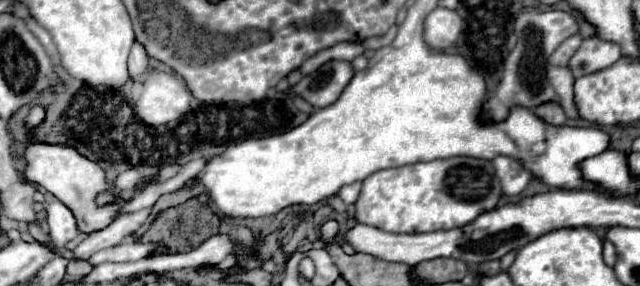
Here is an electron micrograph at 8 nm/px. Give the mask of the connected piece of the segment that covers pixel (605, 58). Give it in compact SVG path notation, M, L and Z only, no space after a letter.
M588 37L582 41L580 49L570 59L568 67L576 77L590 75L614 65L620 59L620 45L602 41L598 37Z

